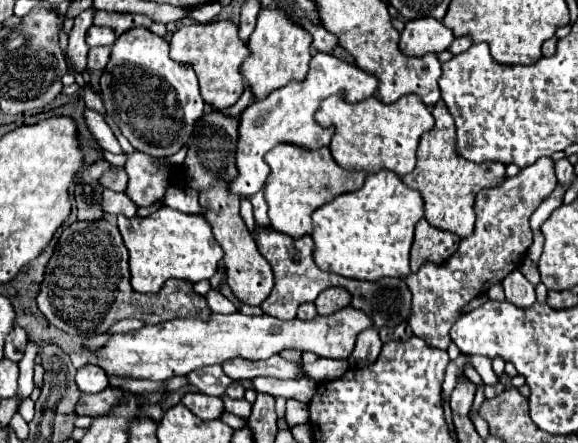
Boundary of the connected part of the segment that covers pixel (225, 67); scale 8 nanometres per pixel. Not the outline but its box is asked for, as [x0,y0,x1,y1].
[171,20,249,110]

